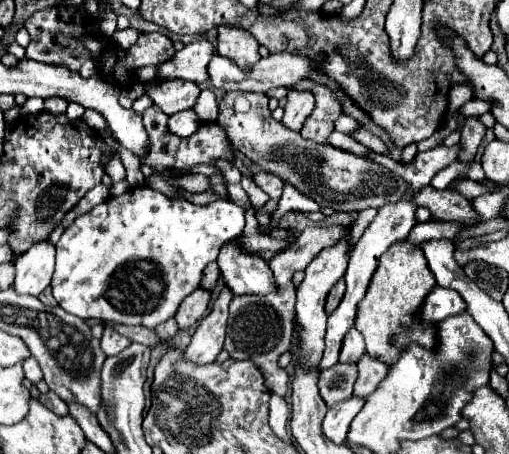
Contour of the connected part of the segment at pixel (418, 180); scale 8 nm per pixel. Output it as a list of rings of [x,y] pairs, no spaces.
[[[460,143],[456,147],[444,147],[444,145],[438,145],[430,151],[424,151],[424,153],[418,153],[416,159],[406,167],[406,165],[400,165],[398,161],[390,159],[390,157],[382,157],[378,153],[370,153],[372,159],[384,167],[388,167],[394,175],[400,175],[404,177],[408,183],[410,183],[410,193],[422,189],[424,185],[428,185],[432,181],[432,177],[442,171],[444,167],[448,167],[450,163],[458,161],[458,155],[460,155],[462,147]]]

